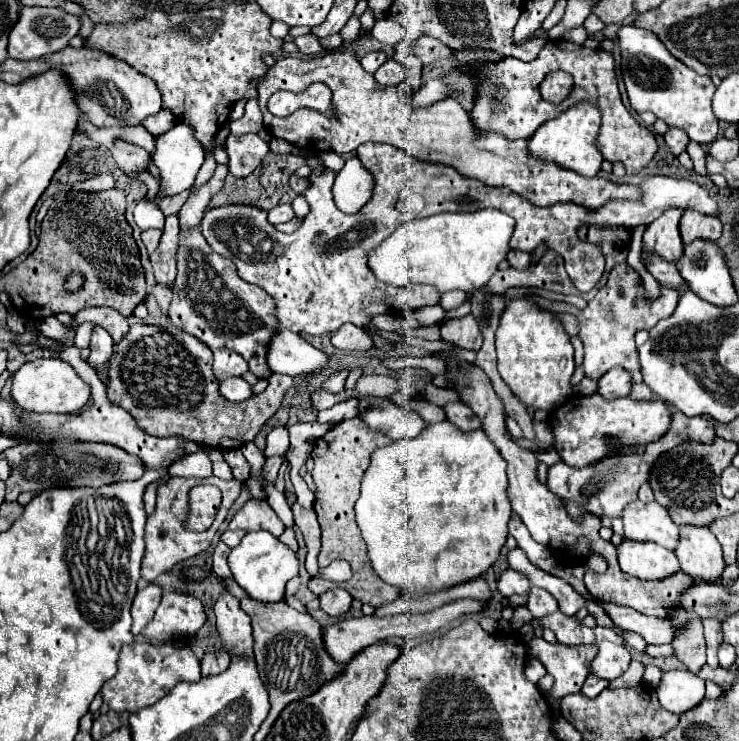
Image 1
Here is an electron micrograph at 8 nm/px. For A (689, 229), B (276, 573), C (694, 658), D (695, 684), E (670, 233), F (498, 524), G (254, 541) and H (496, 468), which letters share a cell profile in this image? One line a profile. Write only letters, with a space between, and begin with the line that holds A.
A
B G
C
D
E
F H

